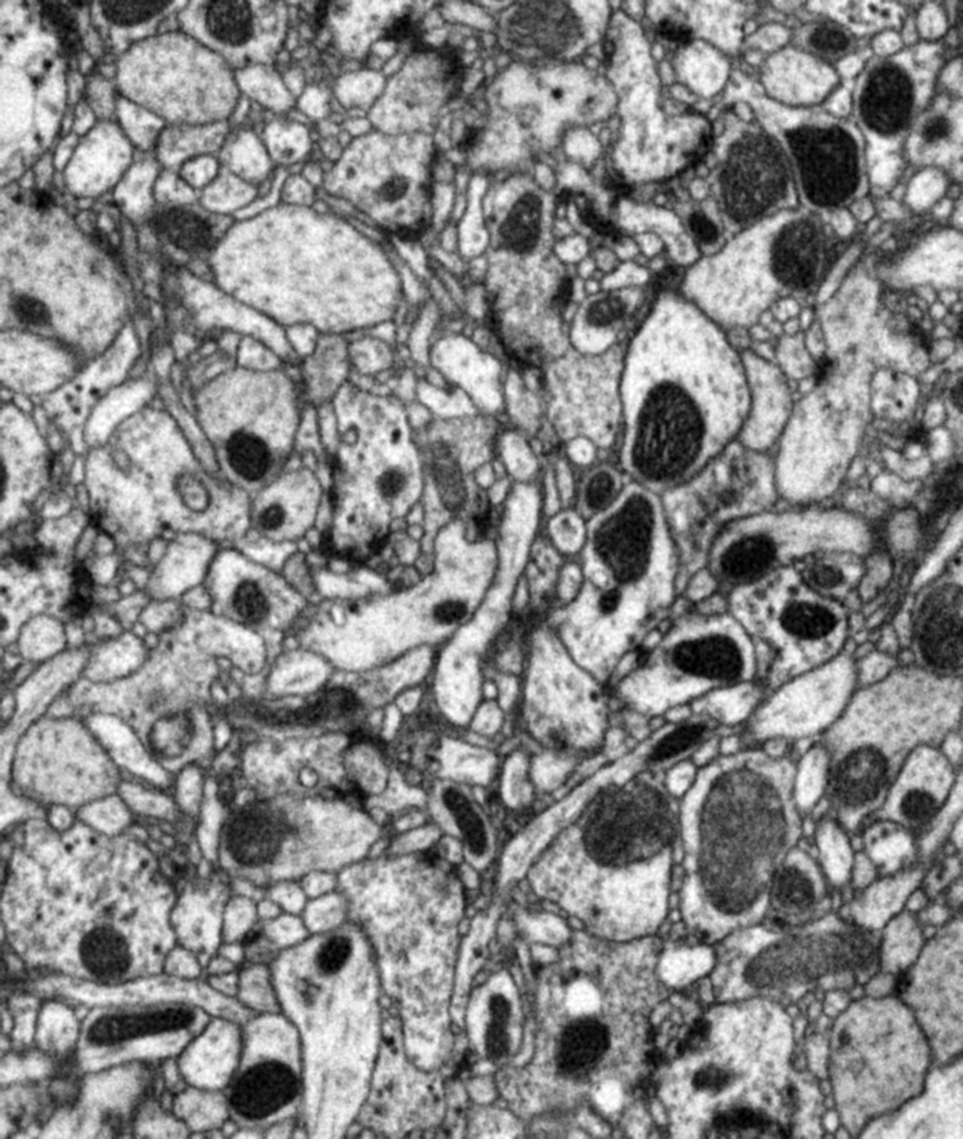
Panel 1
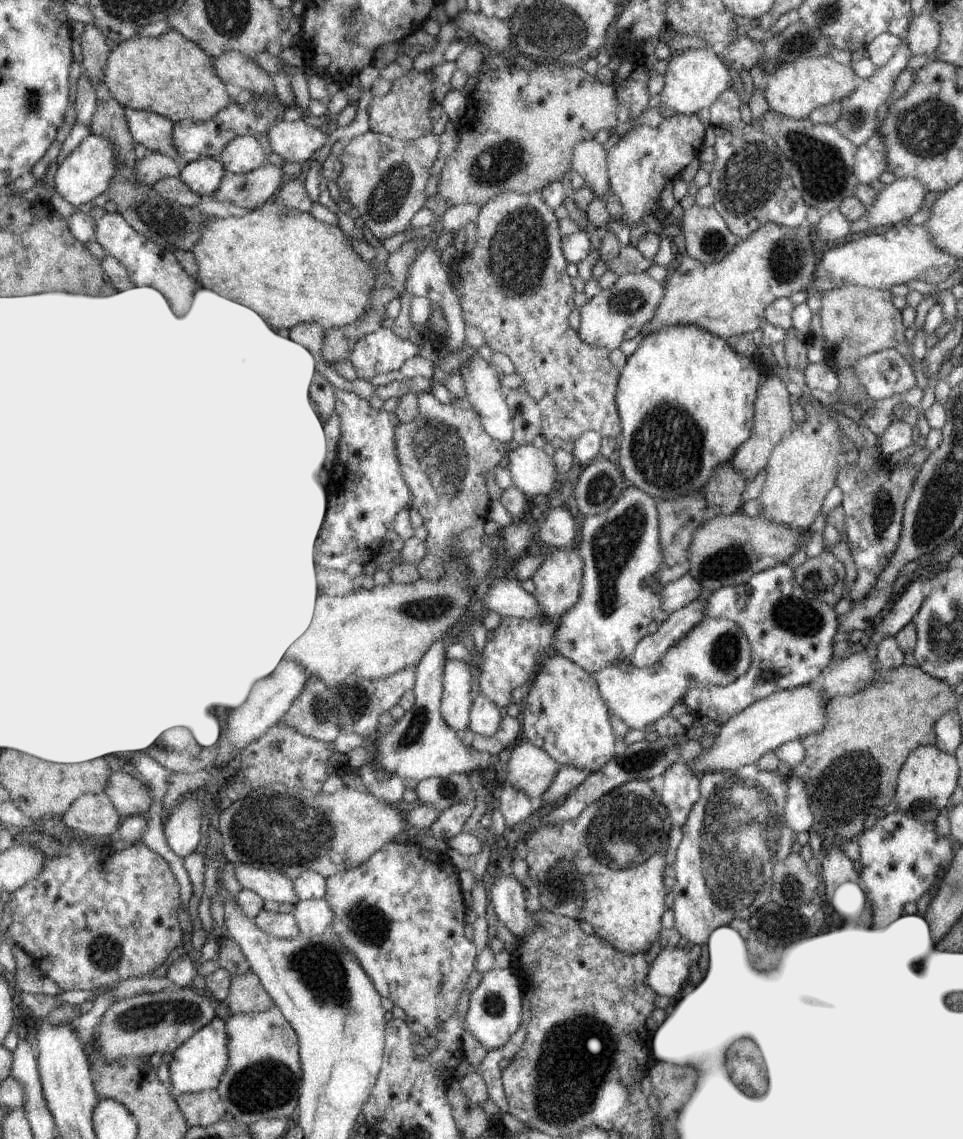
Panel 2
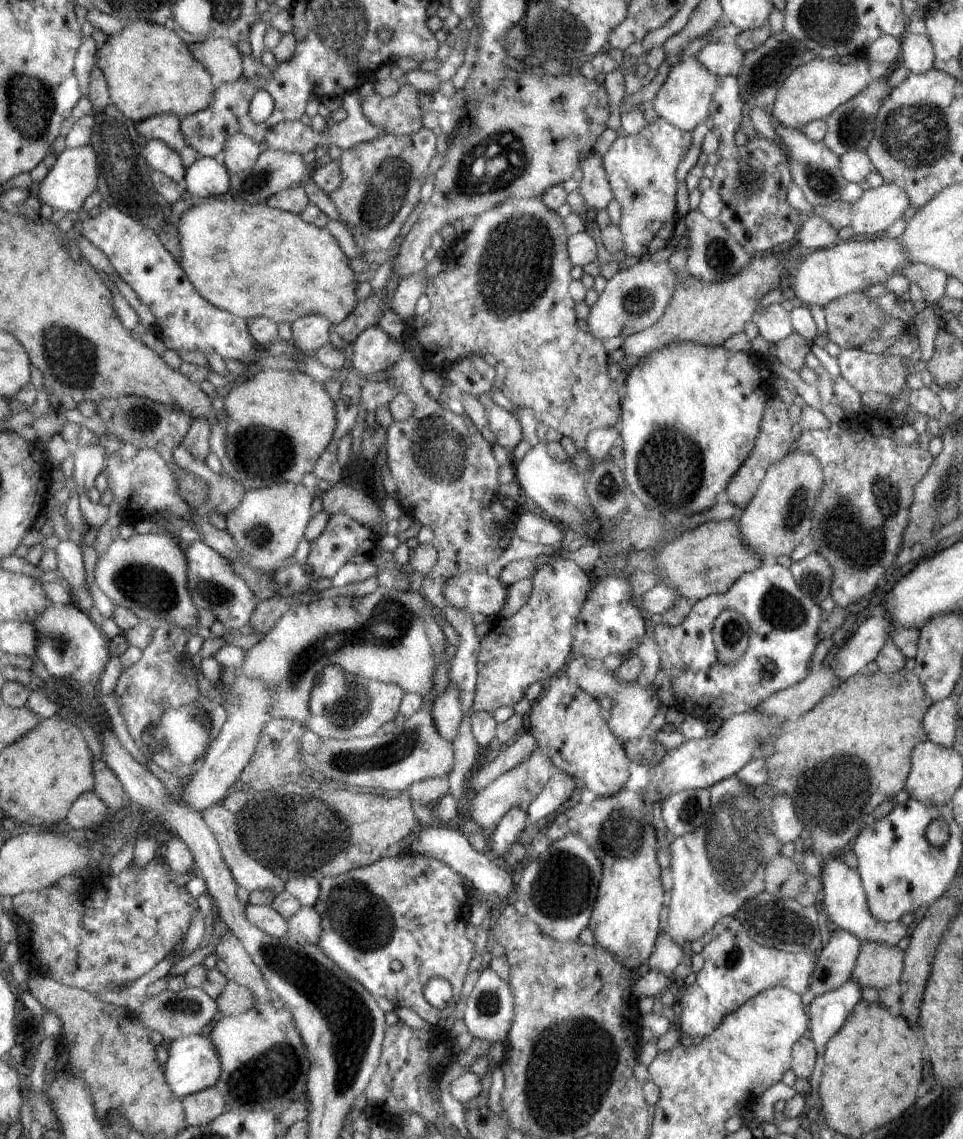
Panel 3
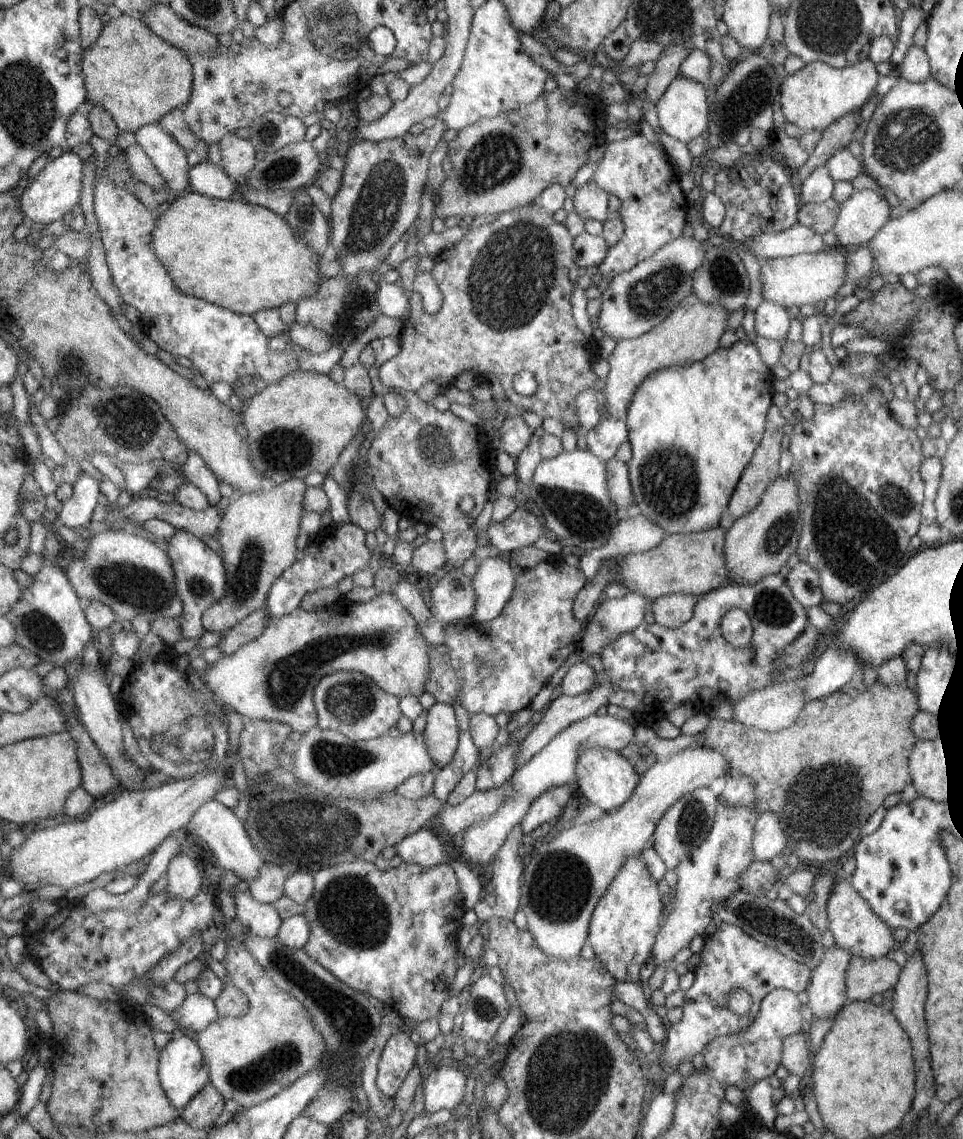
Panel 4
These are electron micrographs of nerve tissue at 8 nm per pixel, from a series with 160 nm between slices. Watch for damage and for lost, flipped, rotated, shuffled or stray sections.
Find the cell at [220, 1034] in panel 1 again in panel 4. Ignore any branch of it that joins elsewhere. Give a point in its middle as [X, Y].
[185, 1071]

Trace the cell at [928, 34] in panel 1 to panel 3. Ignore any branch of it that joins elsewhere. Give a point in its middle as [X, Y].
[916, 52]

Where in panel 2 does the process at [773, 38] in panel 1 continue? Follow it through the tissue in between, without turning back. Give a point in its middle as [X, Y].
[745, 52]

